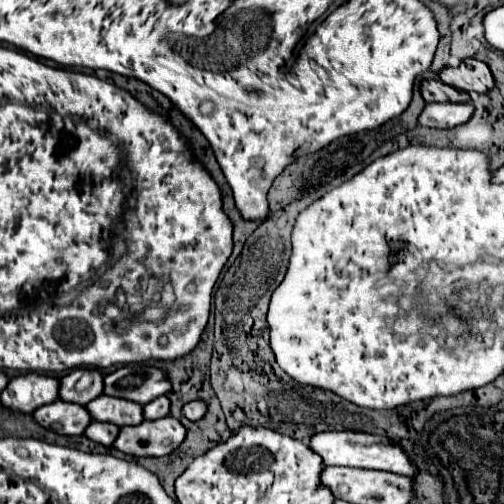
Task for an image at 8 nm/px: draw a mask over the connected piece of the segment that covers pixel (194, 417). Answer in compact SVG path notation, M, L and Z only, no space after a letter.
M190 401L188 405L184 405L184 415L190 421L198 421L206 415L206 403L204 401Z

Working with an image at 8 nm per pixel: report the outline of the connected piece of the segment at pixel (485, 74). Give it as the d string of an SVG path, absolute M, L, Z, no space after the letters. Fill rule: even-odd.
M464 59L458 67L444 67L440 79L462 91L486 93L494 87L492 71L486 63L478 59Z

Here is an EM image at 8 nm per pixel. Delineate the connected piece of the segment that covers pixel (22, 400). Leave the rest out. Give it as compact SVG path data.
M26 373L12 377L2 391L2 403L22 413L32 413L38 407L58 399L60 379L42 373Z

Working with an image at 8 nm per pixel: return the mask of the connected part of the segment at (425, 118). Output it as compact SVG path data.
M428 103L418 119L424 127L448 129L466 123L474 115L472 103Z

